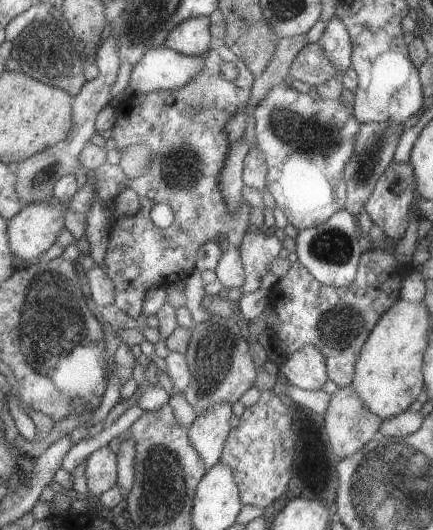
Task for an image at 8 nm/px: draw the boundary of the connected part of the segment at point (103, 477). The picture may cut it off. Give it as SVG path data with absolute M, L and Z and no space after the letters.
M109 446L92 453L87 460L86 476L89 490L100 498L105 492L115 488L120 480L118 454Z

